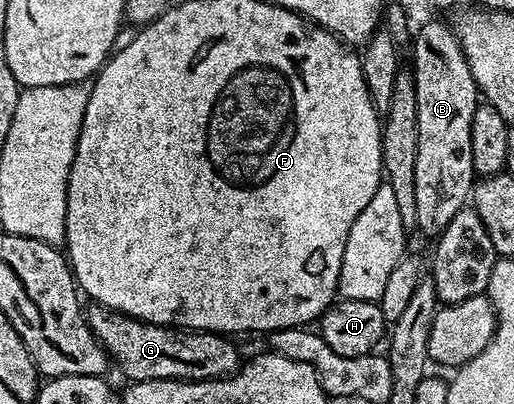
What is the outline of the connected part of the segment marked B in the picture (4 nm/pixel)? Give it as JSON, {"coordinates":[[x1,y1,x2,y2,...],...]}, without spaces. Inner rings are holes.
{"coordinates":[[440,20,430,21,412,43,419,122,415,166,417,229,437,236,448,228,448,220,467,205,476,181,472,168,472,112,480,105,480,91,453,29,450,31]]}

